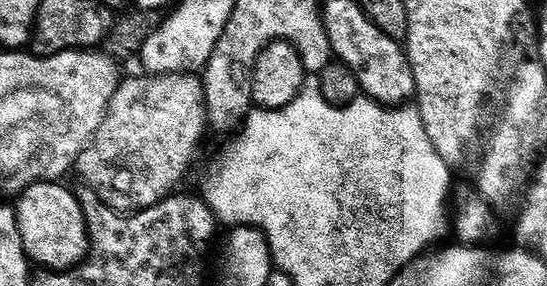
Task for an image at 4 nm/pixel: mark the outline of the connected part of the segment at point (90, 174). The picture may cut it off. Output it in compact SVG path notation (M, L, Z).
M192 73L144 77L123 78L119 82L92 140L91 157L79 156L76 164L98 193L86 189L76 195L89 229L89 255L98 253L98 261L104 261L104 256L110 253L112 212L141 212L171 196L174 186L187 173L208 129L201 78Z

